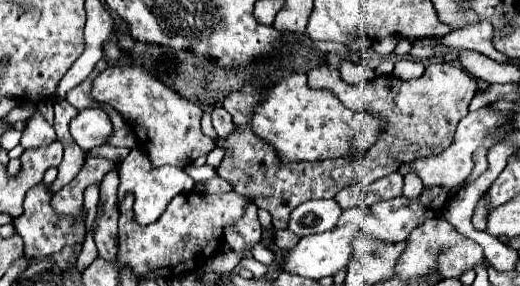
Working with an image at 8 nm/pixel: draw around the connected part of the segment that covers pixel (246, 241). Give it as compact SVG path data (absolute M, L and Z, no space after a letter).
M253 203L247 205L247 213L237 221L237 225L229 227L225 231L225 241L231 245L233 251L237 253L247 253L247 259L253 259L251 249L261 241L261 225L257 219L257 209Z

